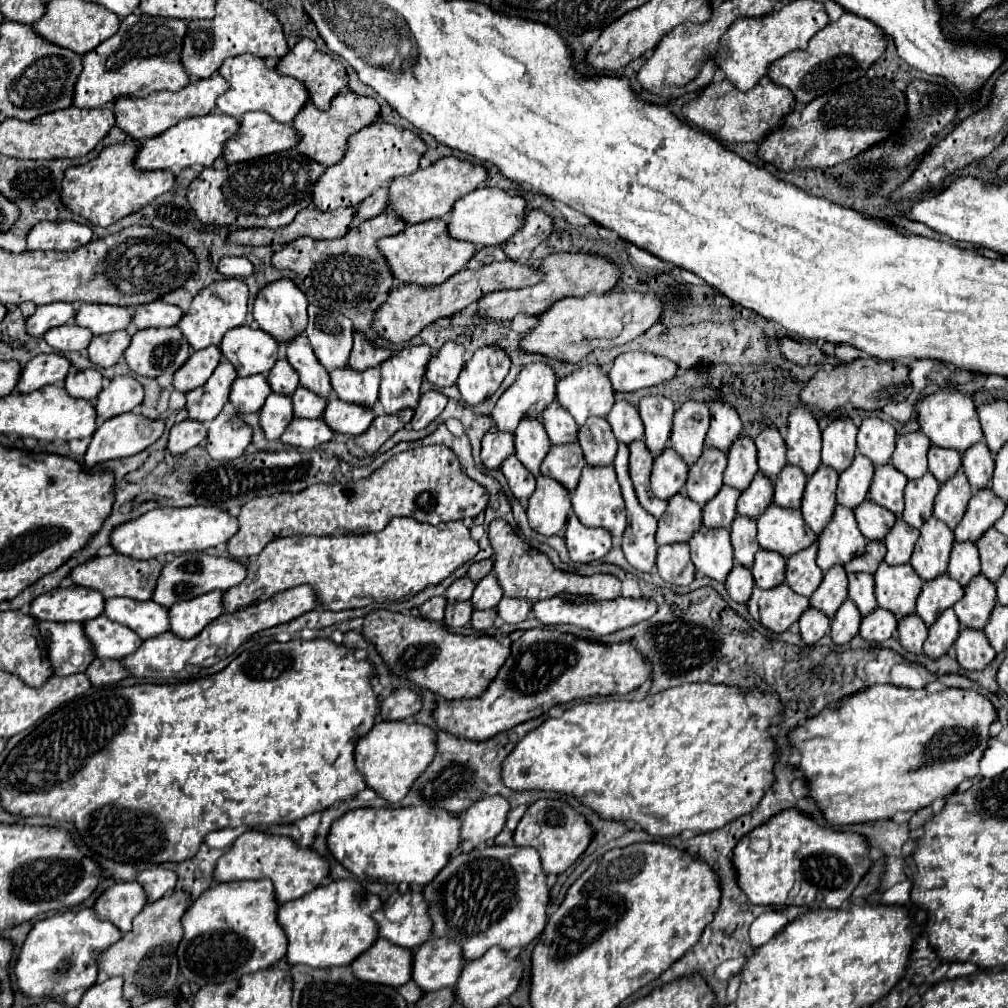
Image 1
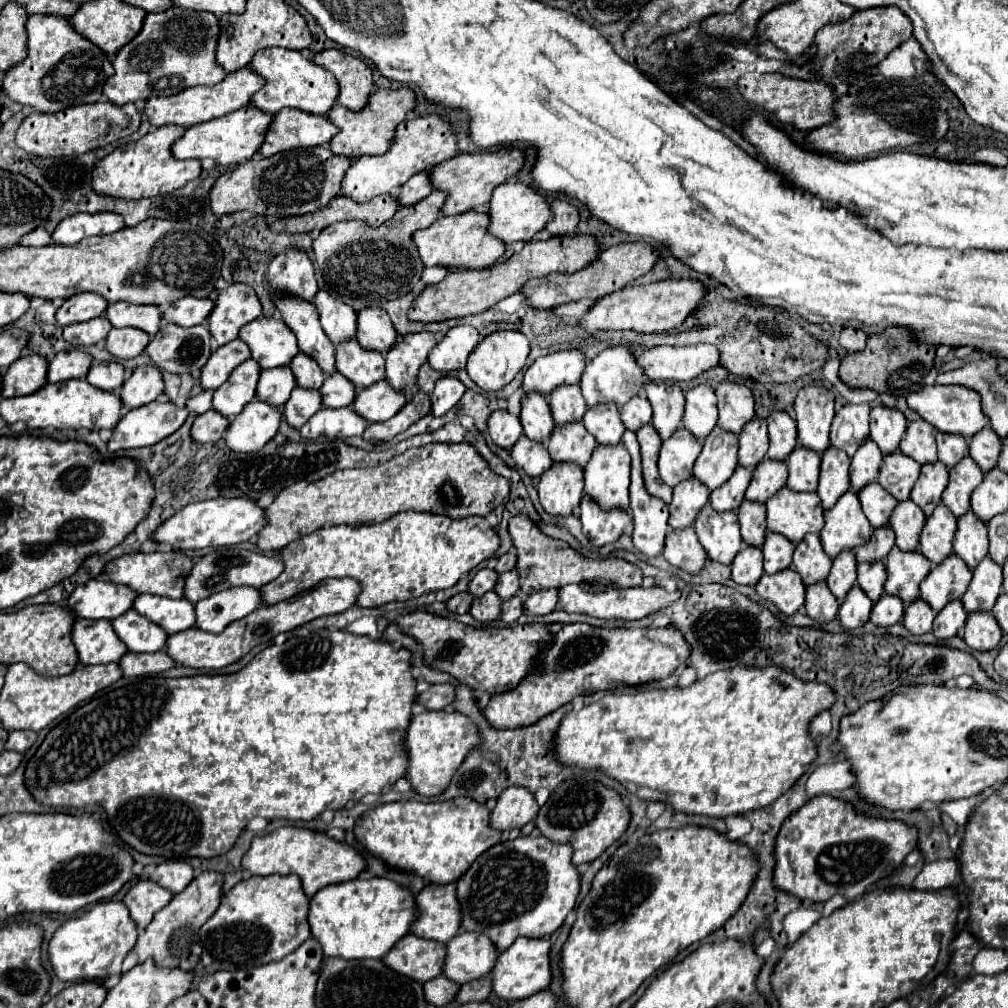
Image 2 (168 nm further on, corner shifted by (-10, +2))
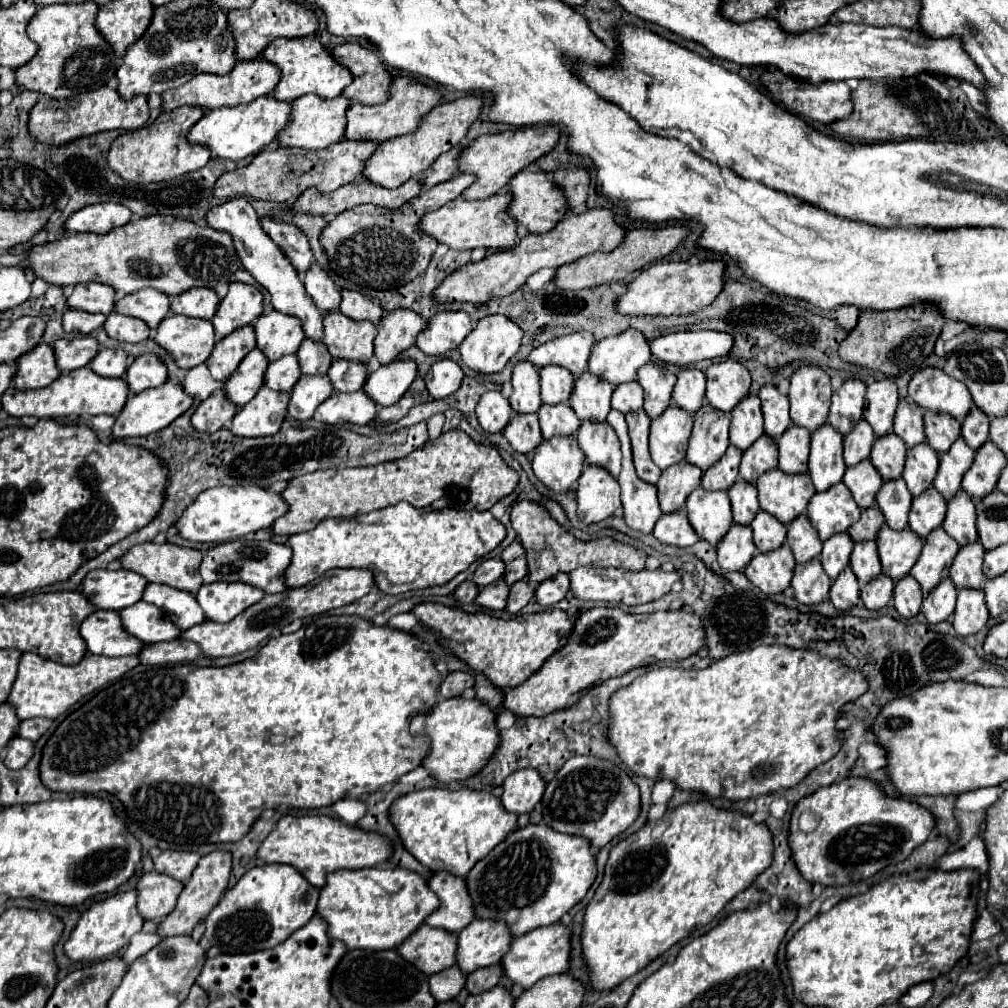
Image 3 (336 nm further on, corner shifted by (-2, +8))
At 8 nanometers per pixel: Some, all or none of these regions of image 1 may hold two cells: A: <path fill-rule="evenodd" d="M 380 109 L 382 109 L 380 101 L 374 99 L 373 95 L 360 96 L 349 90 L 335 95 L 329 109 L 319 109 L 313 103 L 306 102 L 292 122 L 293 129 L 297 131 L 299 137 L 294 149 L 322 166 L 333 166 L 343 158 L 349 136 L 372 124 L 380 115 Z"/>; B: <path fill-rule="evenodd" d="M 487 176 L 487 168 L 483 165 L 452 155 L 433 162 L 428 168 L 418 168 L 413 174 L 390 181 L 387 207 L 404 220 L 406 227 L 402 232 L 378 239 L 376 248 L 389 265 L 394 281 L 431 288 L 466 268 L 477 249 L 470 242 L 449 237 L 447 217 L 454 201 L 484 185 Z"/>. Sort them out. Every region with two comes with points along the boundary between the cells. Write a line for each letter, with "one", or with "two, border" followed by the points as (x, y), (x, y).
A: one
B: two, border (446, 218), (431, 218), (406, 226)

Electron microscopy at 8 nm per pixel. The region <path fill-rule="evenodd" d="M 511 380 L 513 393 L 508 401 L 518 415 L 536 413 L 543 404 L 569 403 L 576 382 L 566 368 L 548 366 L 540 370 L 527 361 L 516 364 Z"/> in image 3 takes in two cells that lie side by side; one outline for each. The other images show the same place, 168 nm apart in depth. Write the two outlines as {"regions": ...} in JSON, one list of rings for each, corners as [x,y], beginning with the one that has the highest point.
{"regions":[[[[527,361],[518,362],[513,368],[511,375],[513,393],[508,401],[514,413],[531,415],[543,405],[538,372],[540,369],[533,367]]],[[[558,366],[543,367],[538,372],[540,395],[543,404],[569,403],[574,392],[576,379],[566,368]]]]}

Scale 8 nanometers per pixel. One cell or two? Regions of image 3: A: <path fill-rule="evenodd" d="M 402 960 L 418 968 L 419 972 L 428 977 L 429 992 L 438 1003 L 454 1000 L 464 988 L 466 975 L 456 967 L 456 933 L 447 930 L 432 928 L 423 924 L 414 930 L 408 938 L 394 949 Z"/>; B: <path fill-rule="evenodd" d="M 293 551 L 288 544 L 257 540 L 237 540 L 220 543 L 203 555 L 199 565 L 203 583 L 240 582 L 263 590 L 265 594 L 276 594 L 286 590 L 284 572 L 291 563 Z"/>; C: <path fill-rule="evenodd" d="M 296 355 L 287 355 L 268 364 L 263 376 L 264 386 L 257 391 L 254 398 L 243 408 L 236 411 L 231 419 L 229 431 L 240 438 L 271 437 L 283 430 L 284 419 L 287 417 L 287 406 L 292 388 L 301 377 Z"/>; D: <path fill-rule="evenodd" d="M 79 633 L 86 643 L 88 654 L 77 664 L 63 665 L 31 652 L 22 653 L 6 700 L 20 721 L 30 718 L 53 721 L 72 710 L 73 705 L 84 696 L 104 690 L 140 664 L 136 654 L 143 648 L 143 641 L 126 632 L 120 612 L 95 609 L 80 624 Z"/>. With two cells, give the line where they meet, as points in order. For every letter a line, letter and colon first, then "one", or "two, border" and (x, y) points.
A: two, border (455, 965), (453, 964), (436, 973), (432, 973), (428, 977)
B: one
C: two, border (264, 385), (271, 389), (283, 390), (289, 393)
D: two, border (88, 654), (107, 656), (135, 655)

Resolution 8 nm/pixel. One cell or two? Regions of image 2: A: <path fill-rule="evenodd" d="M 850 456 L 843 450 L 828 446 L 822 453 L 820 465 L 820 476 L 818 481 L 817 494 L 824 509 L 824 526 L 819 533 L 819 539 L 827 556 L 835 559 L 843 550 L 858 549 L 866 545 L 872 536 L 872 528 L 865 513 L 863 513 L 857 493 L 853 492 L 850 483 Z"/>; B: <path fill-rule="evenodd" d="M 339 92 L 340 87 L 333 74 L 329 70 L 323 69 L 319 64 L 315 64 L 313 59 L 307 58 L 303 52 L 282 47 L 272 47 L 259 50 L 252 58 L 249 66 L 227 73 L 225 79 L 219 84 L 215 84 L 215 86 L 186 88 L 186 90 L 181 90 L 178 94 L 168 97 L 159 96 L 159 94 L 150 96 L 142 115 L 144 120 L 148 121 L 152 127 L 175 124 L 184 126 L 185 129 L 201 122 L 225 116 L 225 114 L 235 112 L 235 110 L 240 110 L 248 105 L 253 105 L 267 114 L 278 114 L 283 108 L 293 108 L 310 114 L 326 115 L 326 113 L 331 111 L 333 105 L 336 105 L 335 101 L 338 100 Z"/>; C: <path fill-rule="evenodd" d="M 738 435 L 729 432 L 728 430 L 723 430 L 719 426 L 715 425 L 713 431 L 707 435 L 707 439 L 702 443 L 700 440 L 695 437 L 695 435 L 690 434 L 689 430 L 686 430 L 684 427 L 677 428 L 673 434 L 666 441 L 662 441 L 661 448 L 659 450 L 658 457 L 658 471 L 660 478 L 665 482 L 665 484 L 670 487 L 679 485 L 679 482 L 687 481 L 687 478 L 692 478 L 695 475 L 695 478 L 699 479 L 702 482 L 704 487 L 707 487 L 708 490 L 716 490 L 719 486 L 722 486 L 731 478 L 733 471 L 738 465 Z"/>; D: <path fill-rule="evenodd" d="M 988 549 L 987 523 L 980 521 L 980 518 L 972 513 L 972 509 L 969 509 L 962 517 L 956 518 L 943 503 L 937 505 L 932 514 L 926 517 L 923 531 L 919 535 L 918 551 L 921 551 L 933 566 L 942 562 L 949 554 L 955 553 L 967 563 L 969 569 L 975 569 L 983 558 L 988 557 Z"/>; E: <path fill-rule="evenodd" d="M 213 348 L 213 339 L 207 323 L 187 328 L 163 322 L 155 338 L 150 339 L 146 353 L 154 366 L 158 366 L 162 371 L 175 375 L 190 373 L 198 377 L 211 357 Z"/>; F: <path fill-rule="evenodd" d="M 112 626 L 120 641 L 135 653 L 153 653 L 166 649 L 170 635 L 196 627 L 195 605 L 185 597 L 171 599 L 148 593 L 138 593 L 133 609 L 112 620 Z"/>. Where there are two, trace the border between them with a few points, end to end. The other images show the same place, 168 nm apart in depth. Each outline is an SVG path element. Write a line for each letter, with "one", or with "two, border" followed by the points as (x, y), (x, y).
A: two, border (851, 489), (837, 501), (824, 511)
B: two, border (249, 65), (264, 81), (263, 85), (252, 96), (251, 104)
C: two, border (702, 443), (694, 461), (694, 474)
D: two, border (957, 518), (956, 529), (952, 538), (953, 552)
E: one
F: two, border (133, 609), (160, 625), (170, 634)

